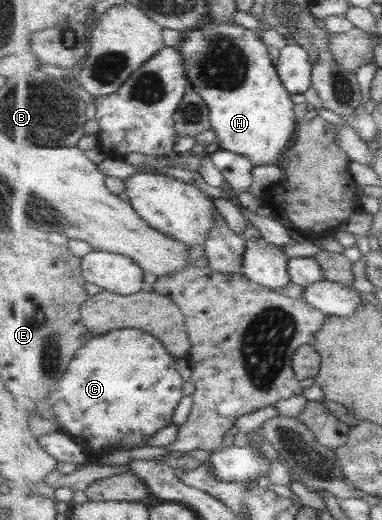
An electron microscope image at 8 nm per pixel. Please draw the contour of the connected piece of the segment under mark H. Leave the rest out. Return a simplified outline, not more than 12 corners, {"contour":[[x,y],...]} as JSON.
{"contour":[[258,32],[182,33],[219,148],[278,165],[294,102]]}

